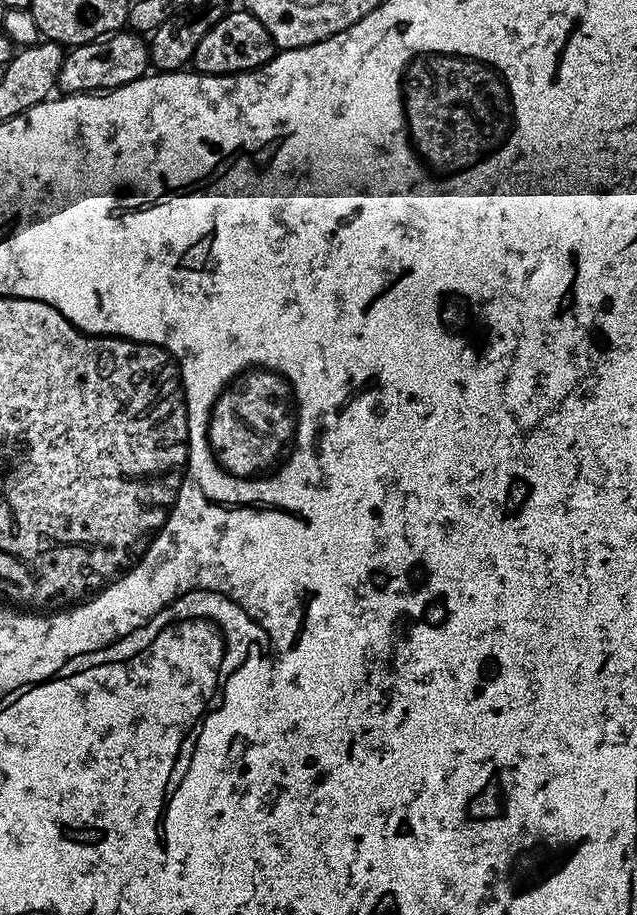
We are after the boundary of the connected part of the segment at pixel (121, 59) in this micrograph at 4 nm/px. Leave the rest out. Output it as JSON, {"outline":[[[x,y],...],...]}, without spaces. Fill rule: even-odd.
{"outline":[[[131,30],[113,32],[89,44],[78,44],[67,49],[62,70],[58,74],[58,88],[64,94],[91,92],[99,94],[121,88],[149,71],[148,40]]]}

